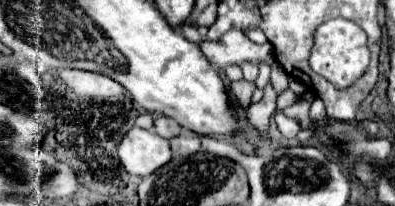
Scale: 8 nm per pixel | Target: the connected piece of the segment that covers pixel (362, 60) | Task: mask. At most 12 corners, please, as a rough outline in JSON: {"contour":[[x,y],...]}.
{"contour":[[349,20],[315,32],[309,64],[347,88],[369,64],[365,32]]}

